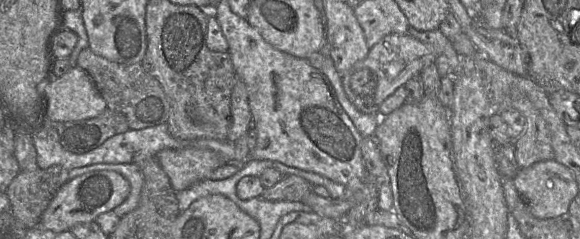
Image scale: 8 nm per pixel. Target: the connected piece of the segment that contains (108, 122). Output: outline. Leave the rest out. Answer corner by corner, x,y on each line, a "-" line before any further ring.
107,107
93,118
53,123
56,125
59,144
75,154
90,152
110,137
130,129
122,113
112,111

